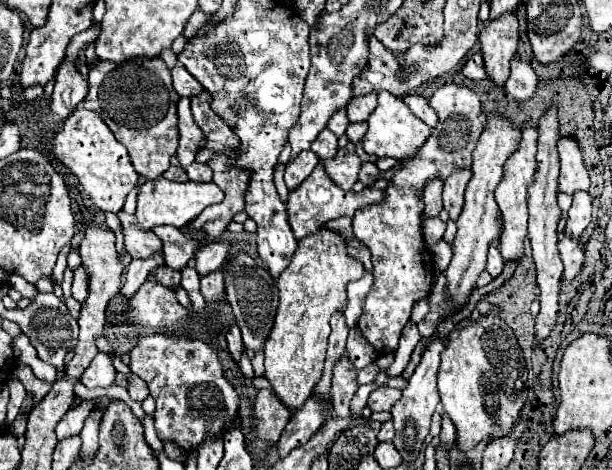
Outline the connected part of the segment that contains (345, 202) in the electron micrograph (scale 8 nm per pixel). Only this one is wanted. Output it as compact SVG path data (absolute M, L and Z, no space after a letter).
M318 161L318 165L314 167L312 175L296 189L290 191L290 199L288 199L288 221L290 227L296 235L296 239L302 239L310 233L316 233L326 221L330 219L338 219L338 217L354 217L354 213L366 205L374 205L374 203L382 203L386 199L384 191L366 187L362 193L354 193L354 191L344 191L340 189L324 171L324 161Z

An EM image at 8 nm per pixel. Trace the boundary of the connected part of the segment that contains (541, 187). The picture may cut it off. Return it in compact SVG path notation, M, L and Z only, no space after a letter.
M550 105L550 109L540 117L540 137L538 137L538 153L536 153L536 173L534 181L528 187L528 239L532 247L532 257L536 265L536 283L538 283L538 301L540 301L540 313L536 317L536 345L542 345L542 341L550 335L550 331L556 325L558 317L558 295L560 295L560 281L562 281L562 259L558 253L558 233L556 225L560 221L560 207L556 203L558 197L558 171L560 171L560 159L556 143L560 139L558 133L558 107Z

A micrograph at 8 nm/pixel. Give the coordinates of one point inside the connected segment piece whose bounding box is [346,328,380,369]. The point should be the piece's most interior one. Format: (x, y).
(361, 352)

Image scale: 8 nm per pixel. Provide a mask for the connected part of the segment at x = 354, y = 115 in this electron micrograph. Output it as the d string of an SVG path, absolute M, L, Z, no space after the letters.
M368 93L368 95L364 95L364 97L360 97L360 99L352 99L350 103L348 103L348 119L352 121L352 123L356 123L356 121L366 121L368 119L368 115L374 111L374 107L376 107L376 97L378 97L378 93Z

